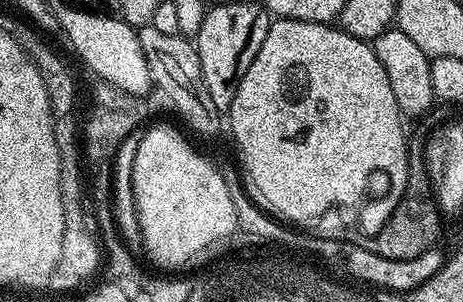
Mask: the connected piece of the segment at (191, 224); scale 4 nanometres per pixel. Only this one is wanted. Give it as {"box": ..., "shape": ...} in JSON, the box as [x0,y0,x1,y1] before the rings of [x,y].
{"box":[130,126,238,266],"shape":[[[154,126],[139,140],[134,150],[130,182],[134,185],[134,206],[138,209],[142,242],[151,260],[158,266],[193,263],[198,246],[202,246],[209,238],[228,236],[238,229],[236,204],[232,204],[232,192],[228,192],[225,173],[221,169],[218,171],[180,131],[170,126]]]}

